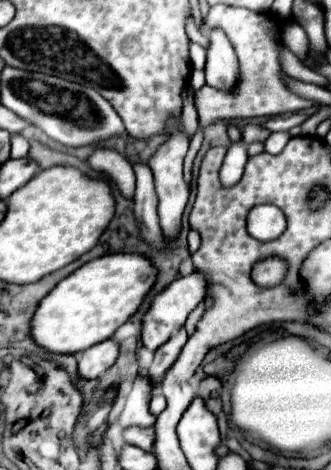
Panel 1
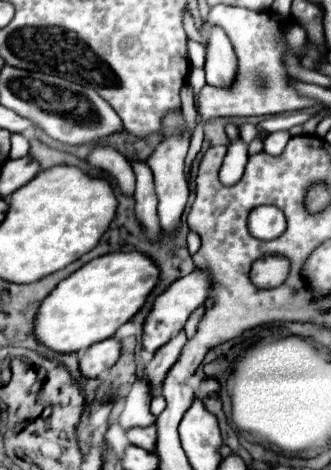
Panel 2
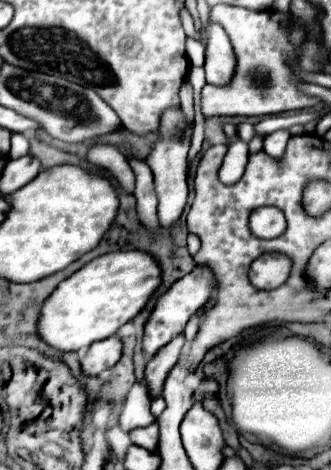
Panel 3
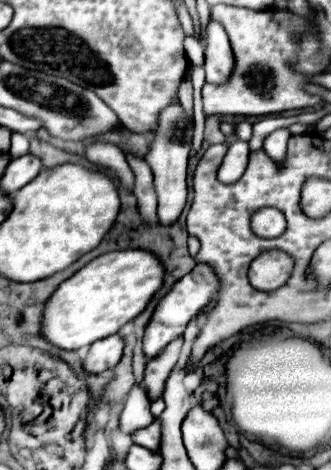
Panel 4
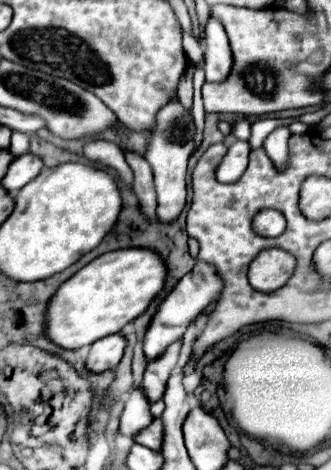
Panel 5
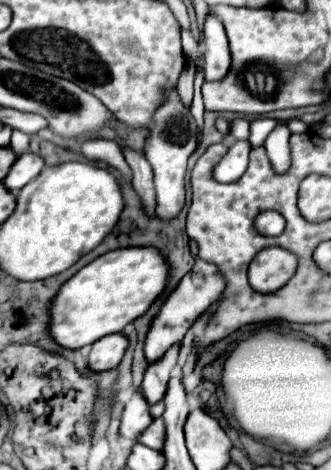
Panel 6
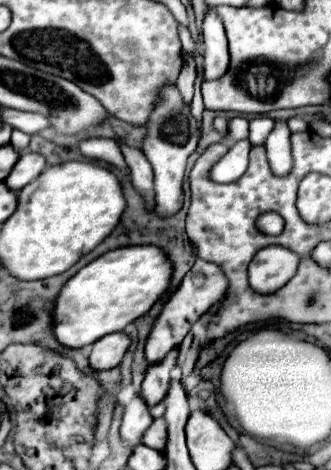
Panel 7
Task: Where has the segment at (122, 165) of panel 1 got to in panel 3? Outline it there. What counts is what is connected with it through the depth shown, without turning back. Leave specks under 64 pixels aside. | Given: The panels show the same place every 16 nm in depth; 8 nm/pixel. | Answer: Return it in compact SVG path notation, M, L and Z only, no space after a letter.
M96 144L88 152L88 162L96 168L108 170L120 184L124 192L134 192L134 172L124 154L120 154L114 146Z

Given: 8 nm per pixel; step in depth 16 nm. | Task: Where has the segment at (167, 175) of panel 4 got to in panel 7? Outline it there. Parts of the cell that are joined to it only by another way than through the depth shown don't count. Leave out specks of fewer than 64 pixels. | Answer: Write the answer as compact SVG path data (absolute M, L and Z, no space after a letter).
M164 88L162 100L154 108L150 122L148 122L148 134L144 138L144 156L148 152L148 162L154 170L154 190L156 190L156 212L160 216L174 216L182 204L184 204L184 174L186 174L186 160L196 150L200 130L196 126L196 120L190 114L190 106L186 106L178 94L178 90Z

